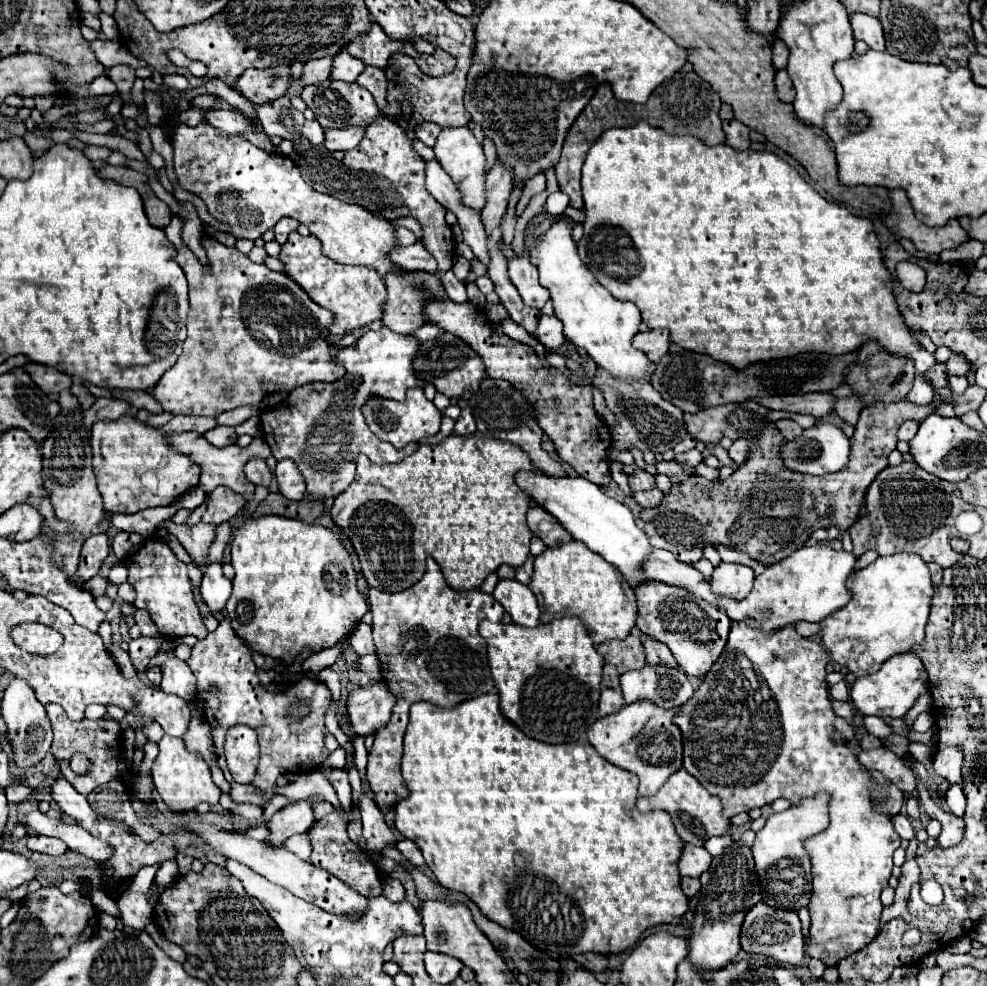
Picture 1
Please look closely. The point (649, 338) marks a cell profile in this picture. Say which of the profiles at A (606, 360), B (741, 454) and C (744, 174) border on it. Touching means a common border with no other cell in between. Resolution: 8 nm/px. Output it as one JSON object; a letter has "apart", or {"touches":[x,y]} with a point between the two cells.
{"A":{"touches":[640,349]},"B":"apart","C":{"touches":[662,328]}}

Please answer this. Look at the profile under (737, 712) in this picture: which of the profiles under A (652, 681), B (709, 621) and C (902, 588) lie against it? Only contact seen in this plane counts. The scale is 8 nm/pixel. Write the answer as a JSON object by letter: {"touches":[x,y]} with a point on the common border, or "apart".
{"A":{"touches":[689,699]},"B":{"touches":[721,651]},"C":{"touches":[823,648]}}

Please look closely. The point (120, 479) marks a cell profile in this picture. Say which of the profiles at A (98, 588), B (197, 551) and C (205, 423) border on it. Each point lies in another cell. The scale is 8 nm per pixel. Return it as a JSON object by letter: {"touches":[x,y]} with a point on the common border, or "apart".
{"A":"apart","B":"apart","C":{"touches":[168,431]}}

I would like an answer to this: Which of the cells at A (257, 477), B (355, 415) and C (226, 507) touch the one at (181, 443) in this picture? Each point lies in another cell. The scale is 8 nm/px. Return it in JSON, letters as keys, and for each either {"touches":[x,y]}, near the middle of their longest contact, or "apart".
{"A":{"touches":[245,465]},"B":{"touches":[269,445]},"C":{"touches":[228,488]}}

